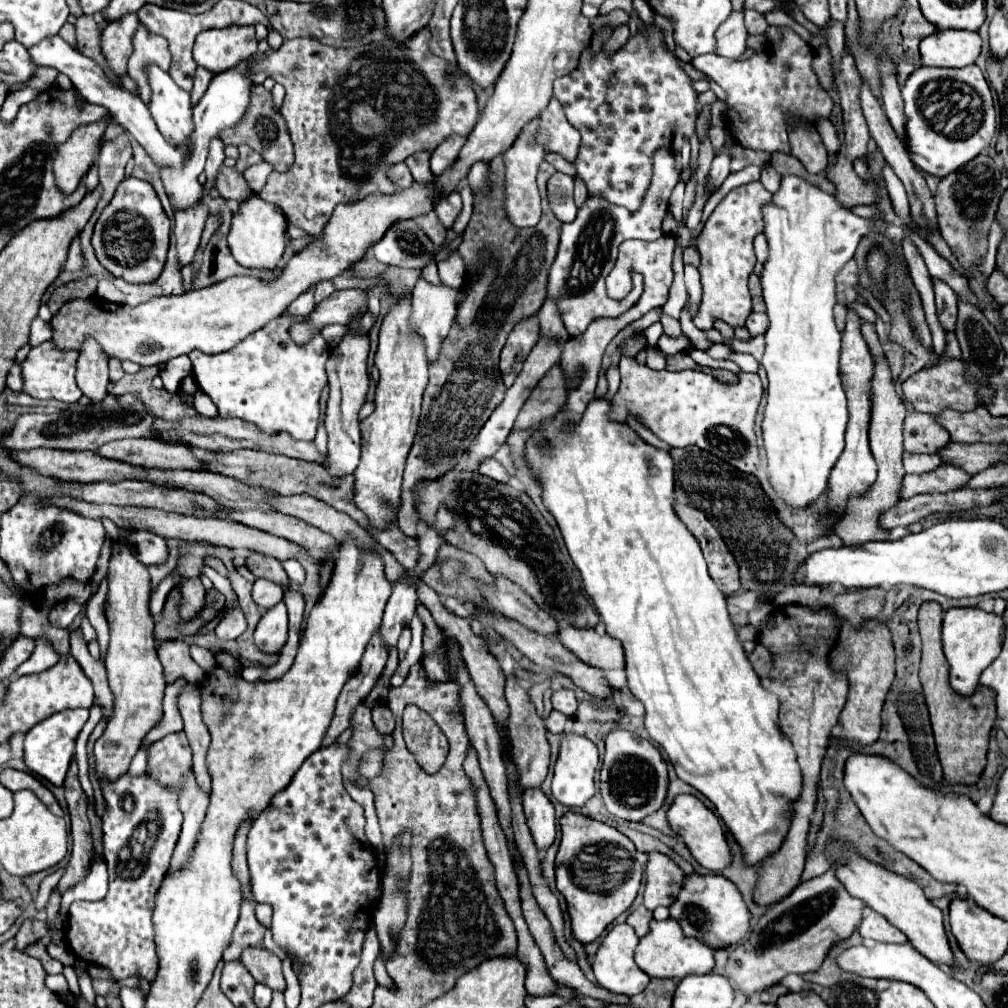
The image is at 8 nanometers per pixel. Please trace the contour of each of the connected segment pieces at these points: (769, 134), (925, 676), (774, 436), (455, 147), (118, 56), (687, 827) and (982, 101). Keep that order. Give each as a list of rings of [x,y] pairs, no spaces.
[[[783,27],[783,43],[779,47],[773,47],[767,55],[755,53],[745,61],[735,61],[711,53],[695,57],[691,63],[727,91],[725,119],[729,121],[729,129],[735,131],[735,139],[743,147],[761,149],[769,153],[789,153],[785,115],[815,123],[817,117],[829,117],[833,107],[833,101],[827,91],[819,87],[811,61],[813,49],[789,27]]]
[[[925,601],[919,607],[919,631],[923,639],[923,659],[919,669],[919,679],[923,685],[925,703],[931,715],[933,735],[937,743],[939,761],[943,767],[943,775],[949,783],[977,783],[987,755],[987,743],[991,735],[991,727],[995,723],[995,691],[983,685],[977,685],[975,693],[969,697],[959,695],[949,683],[949,663],[943,655],[941,643],[941,619],[943,609],[935,601]]]
[[[783,175],[781,177],[781,187],[779,191],[775,191],[771,195],[771,201],[763,205],[763,221],[765,221],[765,237],[767,237],[767,245],[769,245],[769,255],[765,259],[763,265],[763,273],[761,273],[761,285],[763,285],[763,297],[767,303],[767,315],[769,315],[769,329],[765,333],[765,341],[767,341],[767,349],[763,355],[761,365],[767,369],[767,377],[769,377],[769,385],[767,385],[767,407],[765,407],[765,417],[763,417],[763,441],[765,441],[765,451],[767,451],[767,461],[769,461],[769,479],[771,485],[775,487],[775,491],[785,499],[787,505],[791,507],[807,507],[813,499],[817,499],[821,495],[821,491],[827,485],[829,473],[833,469],[833,465],[837,463],[841,451],[843,451],[843,435],[845,435],[845,427],[847,427],[847,419],[849,419],[849,411],[847,411],[847,399],[845,399],[845,391],[843,391],[843,383],[841,383],[841,375],[839,375],[839,351],[841,351],[841,333],[835,327],[833,321],[833,305],[835,301],[835,275],[845,267],[845,263],[853,257],[859,239],[869,233],[869,231],[881,231],[885,233],[885,237],[903,241],[905,231],[901,225],[885,225],[881,221],[869,221],[869,219],[861,219],[857,215],[853,215],[849,209],[845,209],[831,193],[821,191],[817,185],[813,185],[811,181],[807,181],[805,177],[799,175]]]
[[[451,135],[451,139],[445,139],[445,143],[441,143],[431,153],[431,171],[433,171],[433,175],[441,175],[451,165],[455,165],[463,145],[465,145],[465,139],[459,139],[459,135]]]
[[[127,13],[107,23],[107,27],[103,29],[101,49],[109,61],[109,67],[117,77],[127,73],[127,61],[133,53],[133,35],[137,27],[139,27],[137,13]]]
[[[679,795],[675,799],[675,803],[671,805],[667,817],[669,817],[673,831],[677,831],[683,837],[685,845],[689,847],[689,851],[697,859],[697,863],[701,863],[703,867],[713,869],[713,871],[723,871],[725,867],[731,865],[733,853],[731,853],[727,835],[721,827],[721,821],[703,801],[699,801],[697,797],[691,797],[691,795]]]
[[[923,65],[909,75],[901,93],[905,101],[909,157],[925,173],[947,177],[991,143],[995,135],[995,107],[989,83],[977,65],[961,69]]]

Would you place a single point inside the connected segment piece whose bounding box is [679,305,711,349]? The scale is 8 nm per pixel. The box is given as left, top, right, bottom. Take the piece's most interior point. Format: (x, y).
(698, 340)

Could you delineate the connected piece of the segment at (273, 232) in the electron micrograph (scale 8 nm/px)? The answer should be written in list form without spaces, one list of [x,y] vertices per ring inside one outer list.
[[[255,195],[255,199],[247,199],[247,203],[243,203],[243,207],[235,211],[229,231],[229,249],[239,265],[265,269],[265,271],[277,269],[277,265],[283,259],[285,241],[287,241],[285,215],[275,205],[263,201],[259,195]]]

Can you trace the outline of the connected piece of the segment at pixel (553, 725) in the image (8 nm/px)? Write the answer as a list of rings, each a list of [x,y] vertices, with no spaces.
[[[551,711],[551,715],[545,719],[545,727],[547,727],[547,731],[551,731],[551,733],[563,733],[565,721],[567,721],[567,717],[565,717],[563,713]]]

